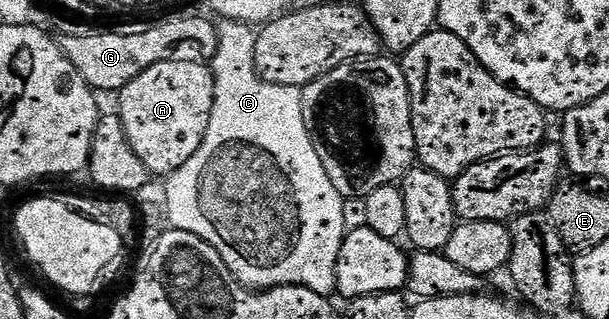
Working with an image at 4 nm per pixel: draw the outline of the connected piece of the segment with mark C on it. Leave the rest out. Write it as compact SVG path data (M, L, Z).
M220 18L216 27L219 47L211 62L215 79L211 123L199 151L165 181L169 224L211 243L211 247L219 251L223 263L227 263L238 281L250 290L302 285L332 298L337 293L335 267L339 247L347 232L347 201L335 191L331 179L327 179L323 159L319 159L319 151L315 151L315 143L311 143L307 123L303 123L302 90L267 83L260 77L255 67L257 36L252 26Z

